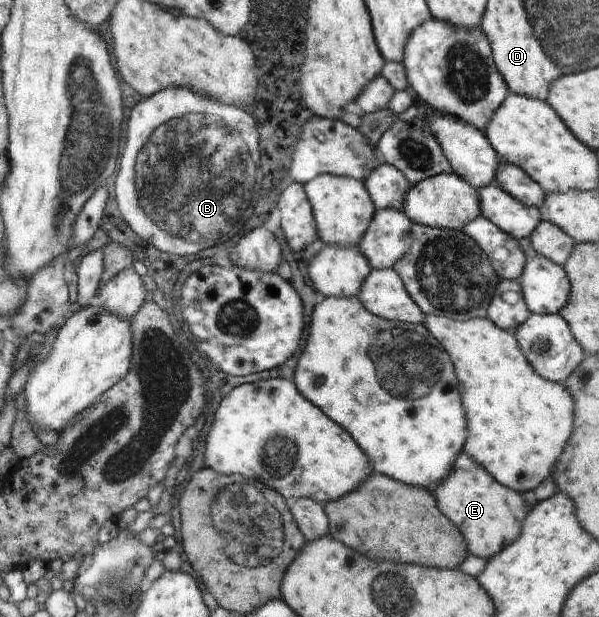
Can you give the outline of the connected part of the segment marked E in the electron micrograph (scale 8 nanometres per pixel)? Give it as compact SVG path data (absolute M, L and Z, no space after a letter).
M465 453L457 457L453 471L437 489L437 505L465 535L469 551L488 560L520 538L522 524L527 517L527 503L521 492L505 487L477 460Z

